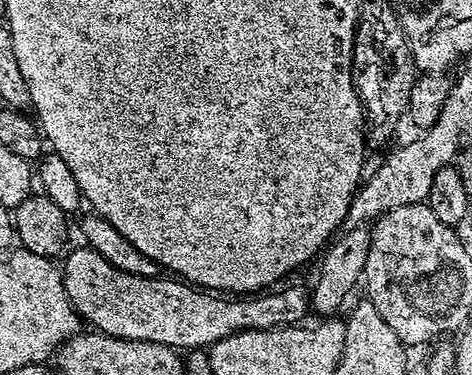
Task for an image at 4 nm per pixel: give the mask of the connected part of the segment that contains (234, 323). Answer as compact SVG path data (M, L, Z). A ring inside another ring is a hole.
M81 248L72 254L69 252L62 261L66 295L81 318L107 337L162 343L177 351L207 350L214 343L247 329L299 326L303 322L300 320L310 313L307 288L292 285L289 289L277 288L261 295L217 295L172 275L143 277L127 274L111 266L98 251Z

